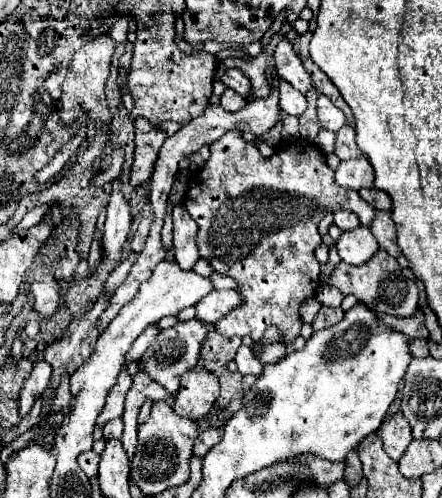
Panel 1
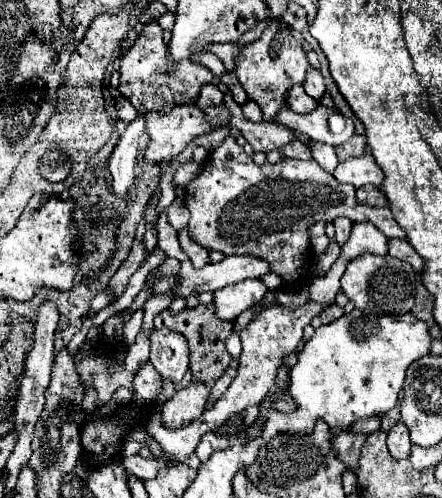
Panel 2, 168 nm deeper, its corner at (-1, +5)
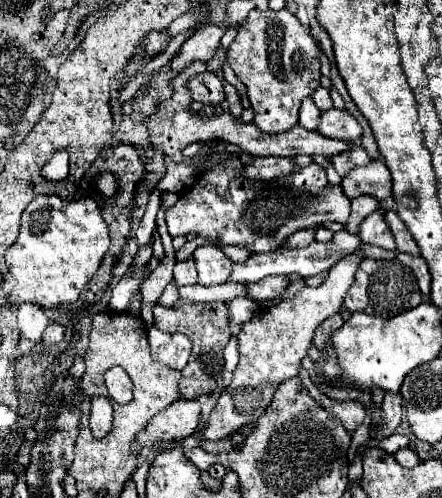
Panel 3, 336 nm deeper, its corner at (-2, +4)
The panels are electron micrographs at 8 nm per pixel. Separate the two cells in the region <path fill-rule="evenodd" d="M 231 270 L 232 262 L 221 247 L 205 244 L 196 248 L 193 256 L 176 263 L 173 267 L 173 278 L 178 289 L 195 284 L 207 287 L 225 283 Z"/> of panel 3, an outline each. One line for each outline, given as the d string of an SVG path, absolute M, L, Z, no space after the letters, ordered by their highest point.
M205 244L196 248L193 260L198 272L197 284L212 286L225 283L230 277L232 262L215 244Z
M193 256L176 263L175 267L173 267L173 278L175 279L178 289L182 286L194 286L197 284L199 275L196 267Z

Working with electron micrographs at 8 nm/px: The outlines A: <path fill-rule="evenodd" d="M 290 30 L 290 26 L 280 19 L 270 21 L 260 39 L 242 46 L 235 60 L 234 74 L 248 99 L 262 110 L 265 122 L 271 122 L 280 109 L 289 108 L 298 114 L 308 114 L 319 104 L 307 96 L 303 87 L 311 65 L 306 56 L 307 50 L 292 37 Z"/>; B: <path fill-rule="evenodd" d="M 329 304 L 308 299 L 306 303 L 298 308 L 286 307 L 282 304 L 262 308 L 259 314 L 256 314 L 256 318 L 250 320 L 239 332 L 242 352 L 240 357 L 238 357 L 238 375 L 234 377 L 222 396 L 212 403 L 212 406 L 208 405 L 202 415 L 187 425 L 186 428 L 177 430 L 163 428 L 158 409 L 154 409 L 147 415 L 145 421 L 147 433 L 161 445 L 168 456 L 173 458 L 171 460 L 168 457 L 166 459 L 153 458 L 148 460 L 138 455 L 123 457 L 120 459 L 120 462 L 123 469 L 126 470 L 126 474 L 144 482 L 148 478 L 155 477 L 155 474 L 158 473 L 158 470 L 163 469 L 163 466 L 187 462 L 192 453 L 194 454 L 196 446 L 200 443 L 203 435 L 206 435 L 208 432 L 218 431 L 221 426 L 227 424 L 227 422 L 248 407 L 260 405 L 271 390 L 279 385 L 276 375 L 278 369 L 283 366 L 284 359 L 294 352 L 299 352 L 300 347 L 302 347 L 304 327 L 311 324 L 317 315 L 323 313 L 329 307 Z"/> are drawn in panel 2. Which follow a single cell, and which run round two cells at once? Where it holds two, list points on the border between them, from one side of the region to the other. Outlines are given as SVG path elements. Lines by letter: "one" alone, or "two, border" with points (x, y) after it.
A: two, border (302, 86), (296, 84), (286, 94), (287, 107)
B: one

